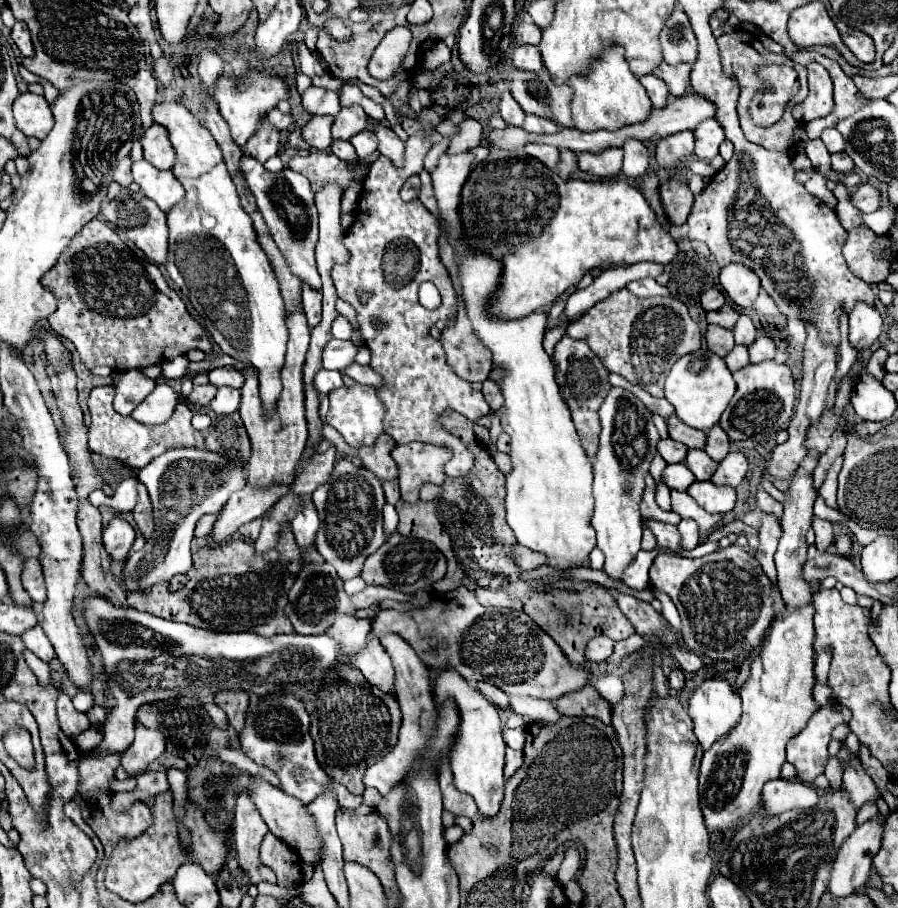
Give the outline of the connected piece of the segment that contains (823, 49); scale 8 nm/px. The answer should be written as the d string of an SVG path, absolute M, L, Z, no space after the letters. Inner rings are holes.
M818 45L815 46L814 49L819 51L819 53L822 53L822 55L838 62L840 67L842 67L842 70L846 75L854 75L854 73L862 73L862 71L850 71L852 66L849 65L846 60L838 53L836 49L833 49L828 46Z

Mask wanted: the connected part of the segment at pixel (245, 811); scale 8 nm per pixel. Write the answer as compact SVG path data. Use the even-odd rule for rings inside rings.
M248 795L238 797L238 805L234 811L234 847L236 847L236 859L240 869L250 877L252 885L258 885L260 881L276 883L276 875L270 867L260 863L258 851L264 835L268 833L268 825L256 811L256 805Z

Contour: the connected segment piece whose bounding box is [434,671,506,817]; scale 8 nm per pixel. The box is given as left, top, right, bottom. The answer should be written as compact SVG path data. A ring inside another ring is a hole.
M444 671L436 677L434 683L434 697L436 703L444 701L446 697L454 697L456 705L460 707L460 735L450 751L450 767L454 775L454 787L462 793L474 797L478 811L482 817L494 817L500 811L504 799L504 749L506 743L502 739L500 715L498 709L464 677L456 675L454 671Z

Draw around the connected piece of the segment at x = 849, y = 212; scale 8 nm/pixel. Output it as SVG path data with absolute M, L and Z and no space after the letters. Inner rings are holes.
M836 181L834 195L836 195L836 199L838 199L836 215L838 215L840 223L842 223L846 229L852 229L852 227L860 227L860 225L864 225L862 219L860 219L860 211L852 207L852 203L850 203L850 199L848 199L848 191L846 191L846 187L844 187L840 181Z

